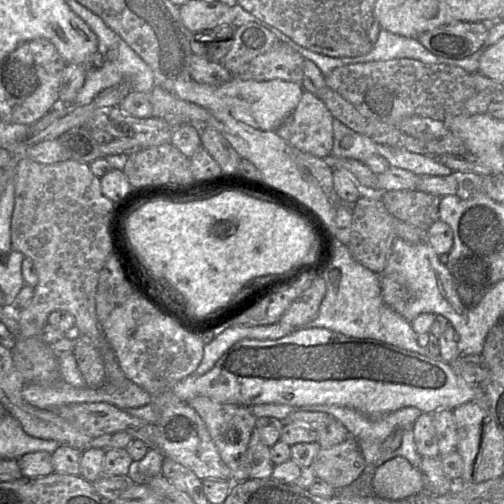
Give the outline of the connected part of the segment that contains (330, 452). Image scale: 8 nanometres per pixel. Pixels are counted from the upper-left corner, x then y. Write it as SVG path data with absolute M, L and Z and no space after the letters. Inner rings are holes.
M354 438L330 448L320 448L311 468L316 477L340 490L360 477L366 470L366 461Z

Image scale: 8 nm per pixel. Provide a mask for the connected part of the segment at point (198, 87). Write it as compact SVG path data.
M236 77L220 86L198 83L193 79L179 80L172 93L182 101L194 103L209 111L228 112L237 120L264 131L276 129L296 108L303 95L302 84L273 79L268 81L242 81Z

